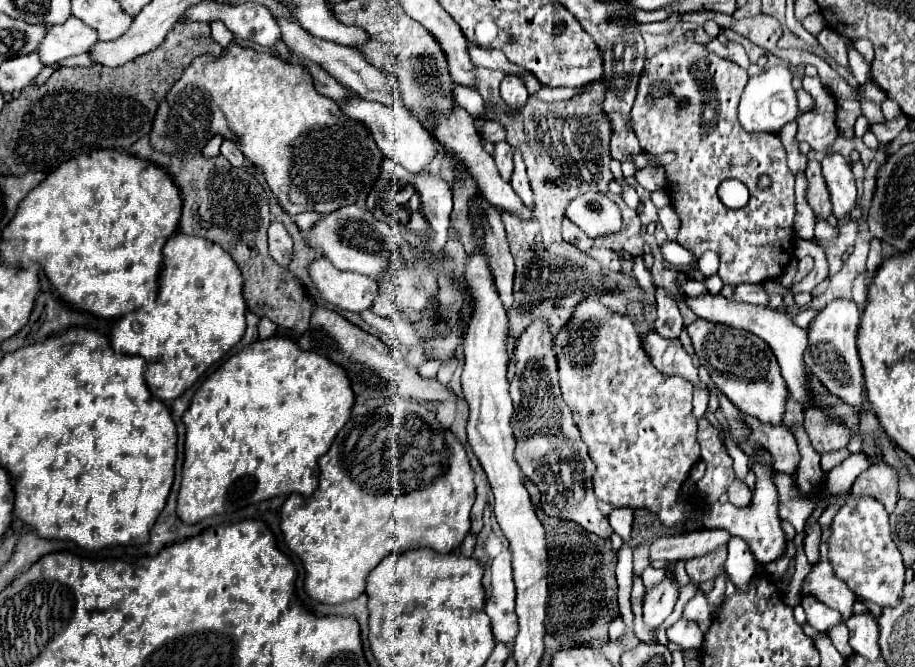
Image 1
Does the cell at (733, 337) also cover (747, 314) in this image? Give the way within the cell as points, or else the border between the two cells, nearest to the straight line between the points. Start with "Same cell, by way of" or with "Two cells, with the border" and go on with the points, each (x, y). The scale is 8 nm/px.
Two cells, with the border (698, 317), (715, 324), (726, 324), (733, 328), (752, 332), (769, 345), (780, 366)

